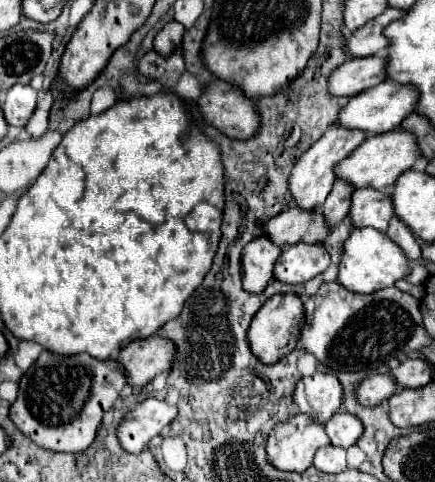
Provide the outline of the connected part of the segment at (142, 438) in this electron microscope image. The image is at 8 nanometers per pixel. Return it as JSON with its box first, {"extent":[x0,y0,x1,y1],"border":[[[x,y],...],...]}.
{"extent":[117,398,177,454],"border":[[[147,398],[125,414],[117,426],[117,440],[125,452],[139,454],[147,444],[161,434],[161,430],[177,416],[177,408],[167,402]]]}

